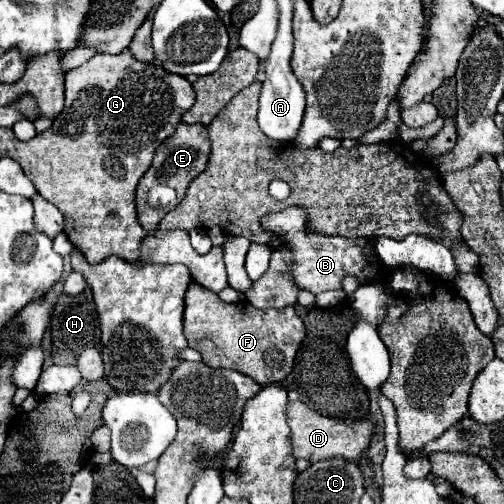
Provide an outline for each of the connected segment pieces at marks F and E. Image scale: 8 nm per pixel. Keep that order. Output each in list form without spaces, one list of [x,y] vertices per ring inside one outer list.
[[[190,283],[186,291],[184,333],[188,345],[202,353],[204,361],[214,369],[236,369],[256,383],[270,385],[286,379],[294,369],[294,359],[300,343],[306,337],[302,319],[294,307],[284,309],[256,309],[248,301],[224,303],[216,293]]]
[[[180,123],[180,127],[176,127],[174,135],[168,137],[160,145],[160,149],[154,155],[154,163],[146,171],[146,175],[140,179],[138,193],[136,193],[138,219],[146,231],[156,229],[158,223],[162,221],[162,217],[166,213],[170,213],[184,199],[190,179],[198,177],[206,169],[206,163],[208,163],[206,155],[210,155],[210,139],[208,139],[208,129],[204,125]]]

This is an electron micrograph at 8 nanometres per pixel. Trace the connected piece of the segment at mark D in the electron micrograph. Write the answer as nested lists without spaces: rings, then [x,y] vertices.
[[[294,401],[286,407],[288,425],[290,425],[290,443],[292,443],[292,455],[296,459],[306,459],[310,463],[330,459],[330,457],[344,457],[348,461],[358,461],[360,453],[370,445],[372,437],[372,421],[370,419],[336,419],[336,417],[324,417],[316,411],[312,411],[306,403]]]

